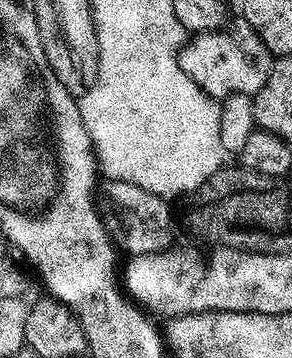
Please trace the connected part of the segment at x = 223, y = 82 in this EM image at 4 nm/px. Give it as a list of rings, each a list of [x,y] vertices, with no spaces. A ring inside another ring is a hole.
[[[249,27],[249,35],[247,29],[243,31],[243,49],[211,49],[211,33],[207,49],[207,33],[196,33],[179,50],[181,71],[185,71],[185,75],[189,75],[195,86],[202,89],[208,97],[216,99],[238,93],[255,94],[265,83],[272,60],[273,54],[261,43],[253,27]]]

